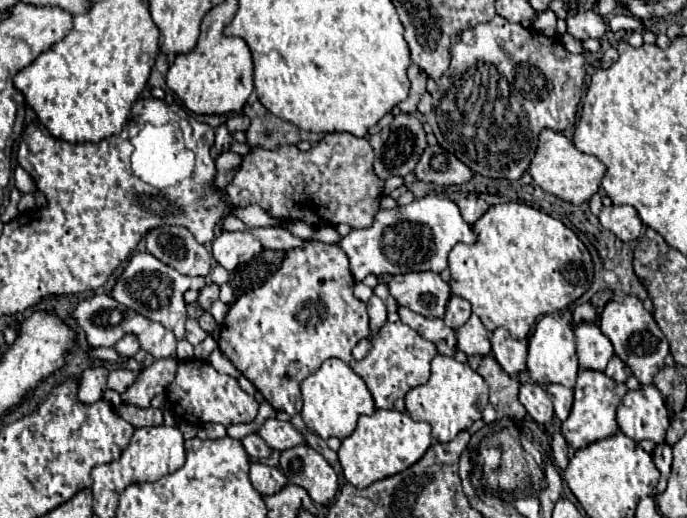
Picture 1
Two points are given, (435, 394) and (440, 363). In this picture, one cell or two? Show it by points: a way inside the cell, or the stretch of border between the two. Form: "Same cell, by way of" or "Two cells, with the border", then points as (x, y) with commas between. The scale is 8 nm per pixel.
Same cell, by way of (441, 385)

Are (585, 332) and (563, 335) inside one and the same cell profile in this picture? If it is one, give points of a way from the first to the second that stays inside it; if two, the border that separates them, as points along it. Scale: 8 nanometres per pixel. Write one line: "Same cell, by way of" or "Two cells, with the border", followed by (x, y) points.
Two cells, with the border (574, 326), (573, 330), (575, 333), (575, 348), (579, 361), (579, 370)

